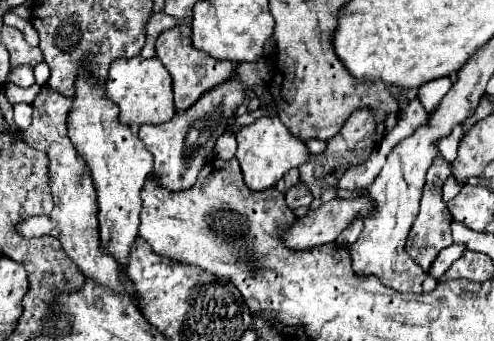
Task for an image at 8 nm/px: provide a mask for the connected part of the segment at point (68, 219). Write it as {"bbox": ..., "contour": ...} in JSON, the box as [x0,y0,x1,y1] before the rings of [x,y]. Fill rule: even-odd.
{"bbox":[16,85,136,299],"contour":[[[44,85],[32,107],[34,107],[32,125],[22,133],[22,137],[30,147],[44,151],[50,159],[50,187],[54,197],[54,209],[48,215],[36,215],[18,223],[16,227],[18,235],[22,235],[24,239],[42,237],[42,235],[56,237],[64,245],[66,255],[80,267],[84,277],[98,281],[110,291],[128,291],[136,299],[134,283],[120,271],[118,263],[102,251],[102,245],[100,245],[94,181],[90,179],[86,161],[80,159],[78,151],[74,151],[74,145],[70,143],[70,137],[68,137],[68,113],[72,107],[72,99],[58,95],[56,91],[50,91],[50,87]]]}

